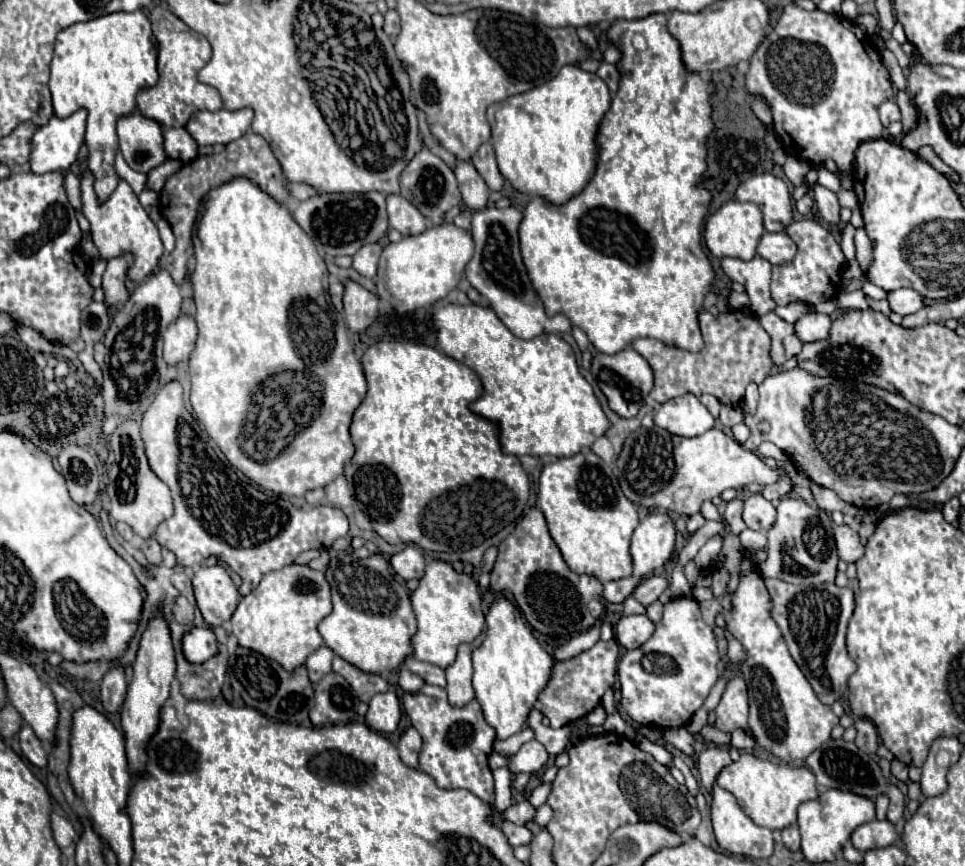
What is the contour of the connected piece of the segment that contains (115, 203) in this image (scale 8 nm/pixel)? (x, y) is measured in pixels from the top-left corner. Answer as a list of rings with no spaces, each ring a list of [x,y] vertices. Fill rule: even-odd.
[[[84,171],[80,177],[80,189],[82,189],[82,213],[90,221],[92,239],[100,249],[100,255],[104,259],[110,259],[122,255],[124,251],[132,251],[134,265],[128,269],[128,277],[132,281],[142,281],[148,273],[156,271],[158,261],[164,253],[162,239],[148,211],[140,205],[138,195],[132,191],[132,187],[126,181],[120,181],[106,201],[98,201],[98,195],[94,191],[94,175],[92,171]]]

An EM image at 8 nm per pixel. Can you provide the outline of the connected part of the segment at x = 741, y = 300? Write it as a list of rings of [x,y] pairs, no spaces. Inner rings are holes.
[[[731,291],[729,297],[729,305],[742,310],[749,309],[750,306],[749,297],[746,294],[746,292],[737,293],[735,291]]]

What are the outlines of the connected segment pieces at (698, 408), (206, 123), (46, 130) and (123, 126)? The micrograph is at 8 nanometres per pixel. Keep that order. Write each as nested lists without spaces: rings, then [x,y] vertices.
[[[682,395],[660,405],[654,423],[672,435],[696,437],[716,425],[716,419],[694,395]]]
[[[238,109],[238,111],[198,111],[188,121],[186,129],[200,145],[214,145],[214,143],[230,143],[240,139],[250,123],[254,111],[252,109]]]
[[[78,109],[66,119],[52,117],[32,137],[30,169],[34,173],[66,171],[78,155],[86,133],[86,109]]]
[[[140,111],[120,115],[118,141],[126,163],[134,171],[148,173],[168,159],[164,151],[162,125],[154,119],[144,117]]]

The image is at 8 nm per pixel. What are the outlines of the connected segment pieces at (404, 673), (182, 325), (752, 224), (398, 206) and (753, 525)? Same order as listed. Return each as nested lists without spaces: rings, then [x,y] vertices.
[[[402,667],[400,669],[400,681],[398,683],[400,683],[400,687],[404,691],[412,693],[412,691],[420,691],[420,687],[424,685],[424,679],[420,679],[420,675],[416,675],[416,673],[408,671],[406,667]]]
[[[180,315],[164,331],[164,359],[166,363],[178,363],[190,357],[196,341],[196,321],[192,315]]]
[[[736,199],[726,201],[718,211],[714,211],[704,225],[704,243],[714,257],[738,257],[752,259],[756,255],[756,243],[764,233],[762,211],[756,203],[740,203]]]
[[[388,195],[386,203],[390,227],[398,229],[402,235],[418,235],[426,229],[424,215],[402,195]]]
[[[760,493],[758,495],[750,495],[746,499],[746,503],[744,503],[742,519],[746,521],[746,525],[750,529],[754,529],[754,531],[766,531],[776,521],[776,509]]]

